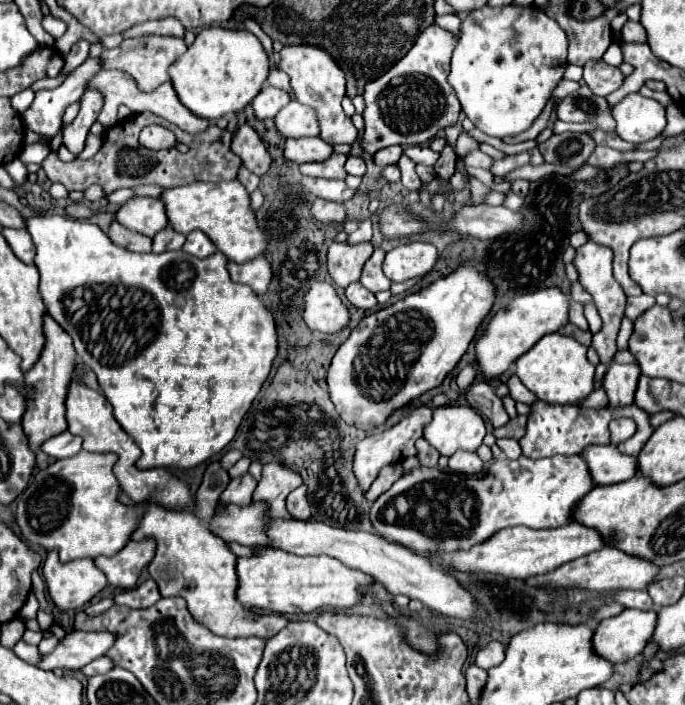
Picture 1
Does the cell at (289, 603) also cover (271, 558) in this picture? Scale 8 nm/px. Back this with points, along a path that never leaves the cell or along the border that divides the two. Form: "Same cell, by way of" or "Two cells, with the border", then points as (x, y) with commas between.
Same cell, by way of (282, 581)

